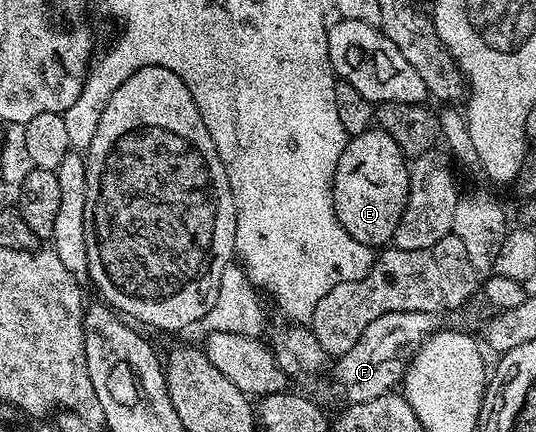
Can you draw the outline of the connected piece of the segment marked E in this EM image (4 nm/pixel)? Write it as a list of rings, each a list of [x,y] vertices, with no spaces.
[[[379,128],[352,135],[339,156],[333,177],[333,207],[343,228],[359,244],[374,248],[390,245],[409,195],[409,162],[405,153]]]

